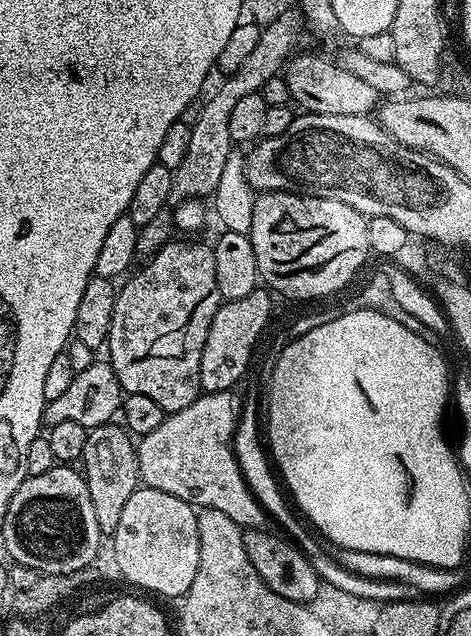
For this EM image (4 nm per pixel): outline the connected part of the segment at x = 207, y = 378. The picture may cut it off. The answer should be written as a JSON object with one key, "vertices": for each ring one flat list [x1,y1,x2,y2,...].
{"vertices":[[260,286,245,294,245,298,223,300,217,314,213,314,213,322,209,326,209,334,205,338,205,350,201,354,199,367,199,387,203,392,225,392,234,389,234,384,247,372,251,364,251,351,271,316,272,293]]}

